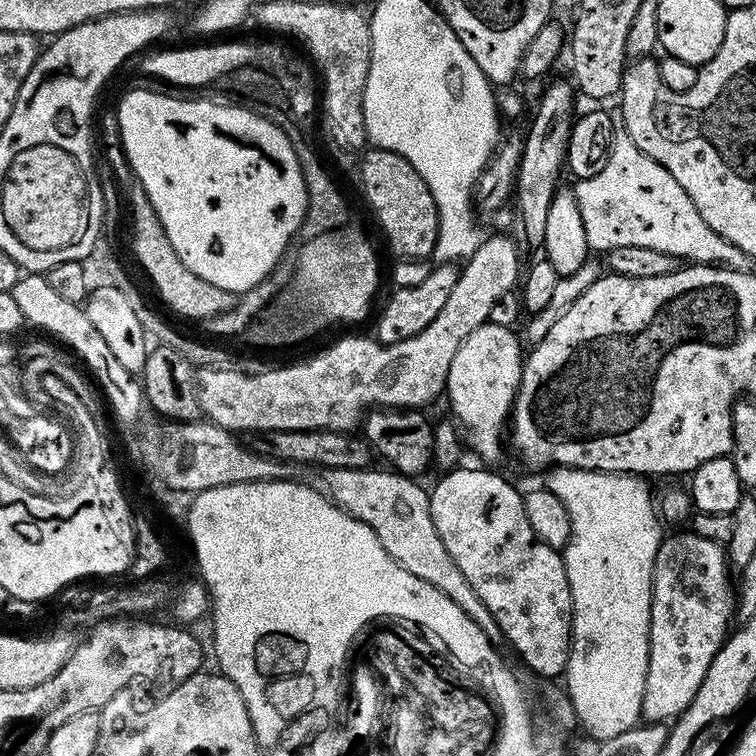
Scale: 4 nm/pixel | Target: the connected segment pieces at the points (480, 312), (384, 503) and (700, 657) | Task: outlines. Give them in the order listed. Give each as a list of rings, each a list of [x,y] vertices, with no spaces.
[[[489,235],[482,242],[482,246],[478,246],[478,250],[474,250],[472,256],[467,257],[466,263],[460,268],[460,277],[458,282],[454,282],[454,290],[450,290],[450,298],[446,298],[446,306],[442,306],[442,310],[438,310],[438,314],[434,318],[434,322],[430,322],[430,326],[426,326],[426,330],[422,330],[413,336],[405,336],[404,339],[394,342],[393,344],[381,344],[379,340],[368,336],[348,336],[345,340],[337,342],[333,348],[328,348],[325,352],[317,354],[313,360],[304,360],[301,364],[288,364],[285,368],[268,368],[265,372],[256,372],[253,376],[247,376],[244,372],[235,372],[235,367],[227,368],[204,368],[198,376],[198,387],[196,389],[196,397],[200,399],[200,411],[205,417],[218,427],[225,428],[226,431],[233,434],[251,434],[253,432],[269,432],[270,430],[330,430],[331,432],[347,432],[361,427],[362,421],[369,410],[383,410],[386,408],[395,408],[397,410],[420,410],[428,404],[436,395],[445,391],[448,375],[450,374],[450,362],[454,362],[454,354],[458,354],[458,346],[462,346],[462,342],[466,342],[466,338],[470,338],[470,334],[474,334],[474,330],[478,330],[478,326],[488,323],[490,318],[490,310],[494,306],[494,302],[498,302],[498,298],[502,298],[502,294],[513,291],[517,287],[518,281],[522,276],[522,264],[520,268],[520,256],[516,253],[515,244],[507,240],[504,236]]]
[[[329,468],[323,471],[322,480],[325,493],[333,503],[351,514],[358,521],[370,526],[374,534],[378,534],[378,542],[402,566],[402,570],[410,570],[414,578],[422,578],[430,586],[442,590],[450,602],[462,606],[462,610],[478,626],[482,626],[482,632],[490,642],[497,646],[505,643],[502,630],[498,622],[494,622],[494,614],[486,610],[482,598],[478,598],[474,586],[466,582],[462,570],[454,566],[454,558],[450,558],[446,546],[442,546],[442,538],[438,538],[438,530],[434,527],[430,518],[430,494],[426,488],[422,488],[419,481],[413,477],[403,476],[395,470],[381,468]]]
[[[685,530],[677,536],[665,535],[661,539],[652,571],[648,673],[640,711],[645,721],[675,721],[686,710],[686,706],[690,706],[694,694],[698,694],[698,686],[702,686],[702,678],[706,678],[706,669],[710,667],[710,662],[714,662],[714,654],[718,654],[730,635],[728,623],[734,620],[737,593],[734,591],[734,580],[728,577],[728,572],[730,561],[725,549],[710,542],[710,538],[702,538],[691,530]]]

